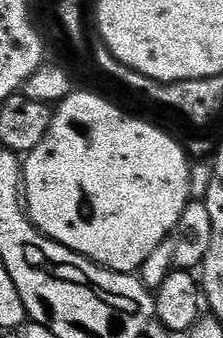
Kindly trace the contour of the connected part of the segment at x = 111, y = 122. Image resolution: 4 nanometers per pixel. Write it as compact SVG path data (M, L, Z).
M73 90L71 95L67 95L53 110L50 129L46 137L33 151L27 152L22 163L22 195L26 200L26 210L28 218L43 235L60 243L63 247L68 247L71 251L77 251L79 255L84 255L99 267L107 267L110 271L122 271L125 273L139 272L140 267L162 245L175 231L178 221L182 217L182 209L186 209L188 200L192 198L190 189L190 156L179 142L176 143L160 127L155 127L152 123L147 123L144 119L135 119L132 115L123 115L114 104L108 99L103 99L100 95L91 95L88 91Z

